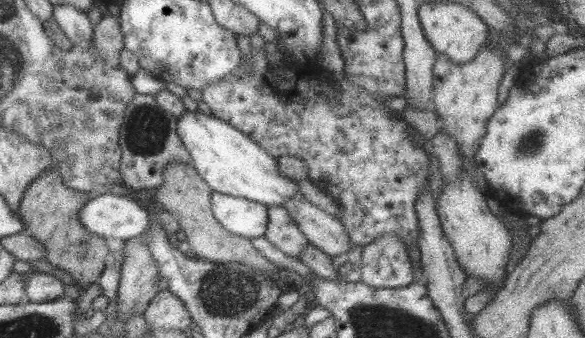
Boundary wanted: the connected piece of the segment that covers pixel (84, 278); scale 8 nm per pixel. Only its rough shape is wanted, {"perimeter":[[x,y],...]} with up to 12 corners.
{"perimeter":[[52,166],[18,216],[44,259],[84,289],[103,272],[104,238],[79,223],[91,198]]}

